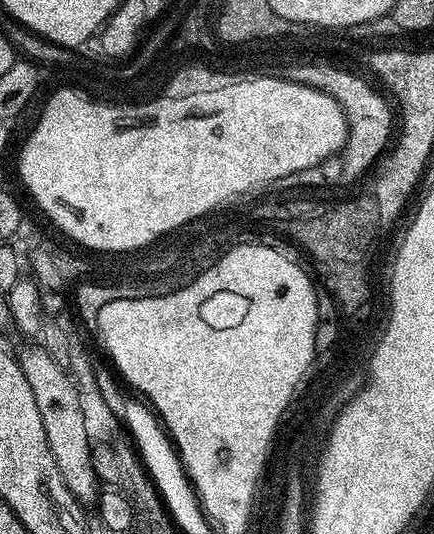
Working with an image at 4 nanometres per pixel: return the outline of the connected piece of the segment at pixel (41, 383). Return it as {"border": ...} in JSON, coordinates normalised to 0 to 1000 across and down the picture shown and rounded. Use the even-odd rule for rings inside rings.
{"border":[[[62,650],[41,661],[39,674],[81,742],[90,781],[99,781],[99,811],[108,811],[108,833],[118,841],[118,856],[127,856],[145,908],[154,908],[180,942],[212,944],[228,925],[228,899],[214,876],[214,848],[200,818],[200,796],[191,788],[191,757],[180,723],[164,717],[150,699],[152,689],[127,678],[104,650]]]}

